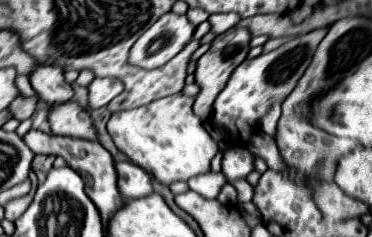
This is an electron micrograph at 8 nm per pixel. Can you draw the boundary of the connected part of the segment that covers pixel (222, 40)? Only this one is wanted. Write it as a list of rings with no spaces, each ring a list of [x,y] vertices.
[[[231,28],[219,36],[215,36],[215,40],[211,42],[211,48],[197,60],[197,68],[195,68],[195,82],[201,86],[199,96],[195,98],[193,104],[193,112],[201,118],[201,120],[209,120],[211,110],[213,110],[213,100],[217,96],[217,92],[221,92],[221,86],[225,86],[225,80],[229,80],[231,72],[247,58],[249,52],[249,40],[251,34],[247,28]]]

